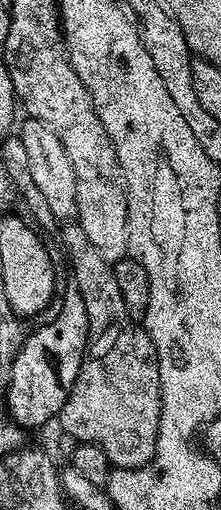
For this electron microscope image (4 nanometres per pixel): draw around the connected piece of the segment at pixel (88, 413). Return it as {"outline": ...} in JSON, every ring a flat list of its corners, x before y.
{"outline":[[68,224,60,234,60,242,68,249,68,266,72,269,71,281,78,284,82,300,86,300,88,313,88,353,80,365,78,376,70,388,70,396,60,410,58,423,77,443,89,442,102,452,106,452,109,463,117,470,138,470,152,461,158,440,160,427,160,373,158,356,152,337,141,323,132,319,126,312,126,303,122,301,122,291,118,289,118,280,114,280,112,263,107,262,90,244,86,232,79,224]]}

